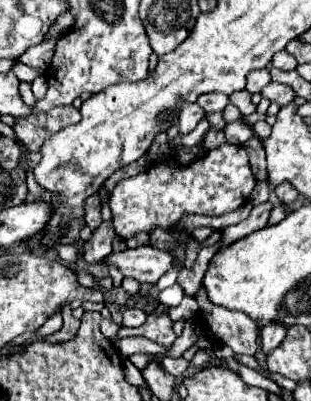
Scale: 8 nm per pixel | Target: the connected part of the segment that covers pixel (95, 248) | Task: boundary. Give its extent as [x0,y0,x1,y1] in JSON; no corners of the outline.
[81,223,115,263]

